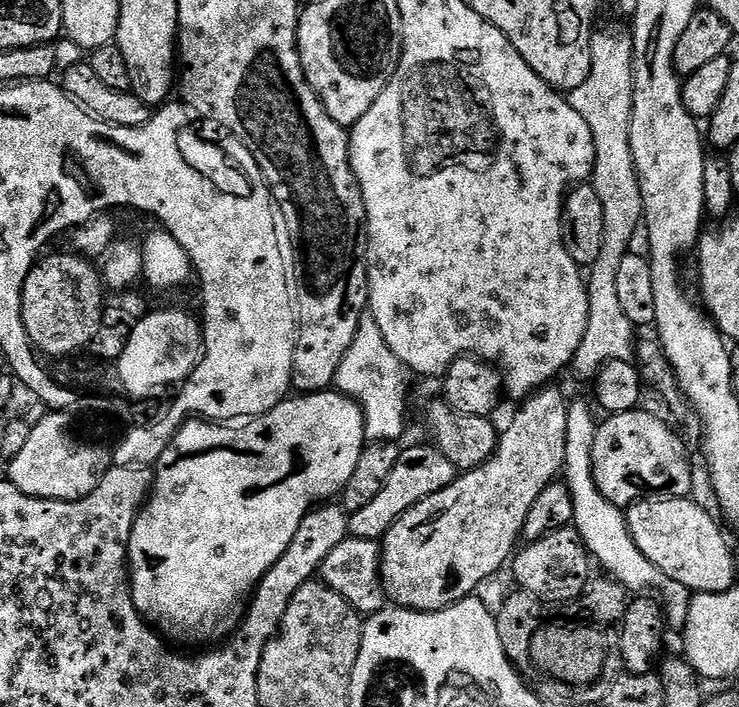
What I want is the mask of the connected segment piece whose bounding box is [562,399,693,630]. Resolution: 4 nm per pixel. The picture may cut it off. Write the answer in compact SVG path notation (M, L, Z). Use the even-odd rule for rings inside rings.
M572 400L568 406L568 425L566 426L566 452L562 469L570 494L574 498L574 514L572 524L580 536L580 543L588 550L588 555L605 568L605 573L611 574L616 583L632 594L658 594L662 601L662 611L669 629L683 629L690 614L690 602L693 593L686 586L666 578L642 550L634 542L628 529L628 517L625 509L614 506L602 498L592 477L592 462L586 458L586 446L594 442L594 434L598 427L598 416L592 413L593 405L584 400Z

